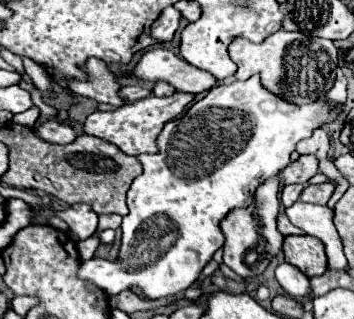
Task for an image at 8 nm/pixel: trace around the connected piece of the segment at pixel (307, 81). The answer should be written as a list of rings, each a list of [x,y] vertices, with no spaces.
[[[280,29],[274,35],[266,37],[262,43],[252,43],[244,37],[238,37],[232,41],[228,51],[230,51],[230,59],[238,65],[238,71],[234,75],[236,79],[244,81],[252,75],[260,75],[262,85],[266,89],[298,105],[312,103],[314,99],[324,95],[324,91],[330,91],[330,87],[334,85],[338,49],[334,47],[334,41],[328,39],[310,37],[300,31],[288,33]]]

